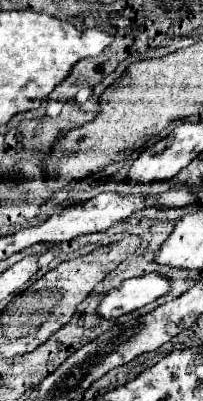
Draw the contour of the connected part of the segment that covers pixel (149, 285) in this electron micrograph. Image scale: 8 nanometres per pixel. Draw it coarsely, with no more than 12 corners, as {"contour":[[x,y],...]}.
{"contour":[[158,273],[128,279],[106,291],[96,313],[118,317],[166,295]]}

